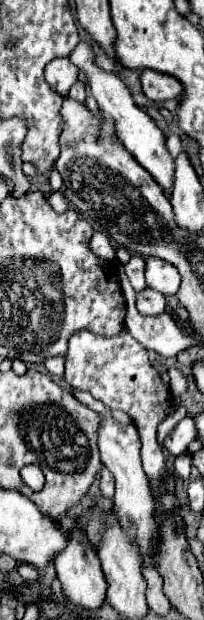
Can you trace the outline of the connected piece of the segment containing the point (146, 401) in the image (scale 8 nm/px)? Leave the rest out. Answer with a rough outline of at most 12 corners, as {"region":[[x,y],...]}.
{"region":[[123,331],[69,339],[65,381],[125,411],[163,517],[183,525],[157,425],[169,385]]}

